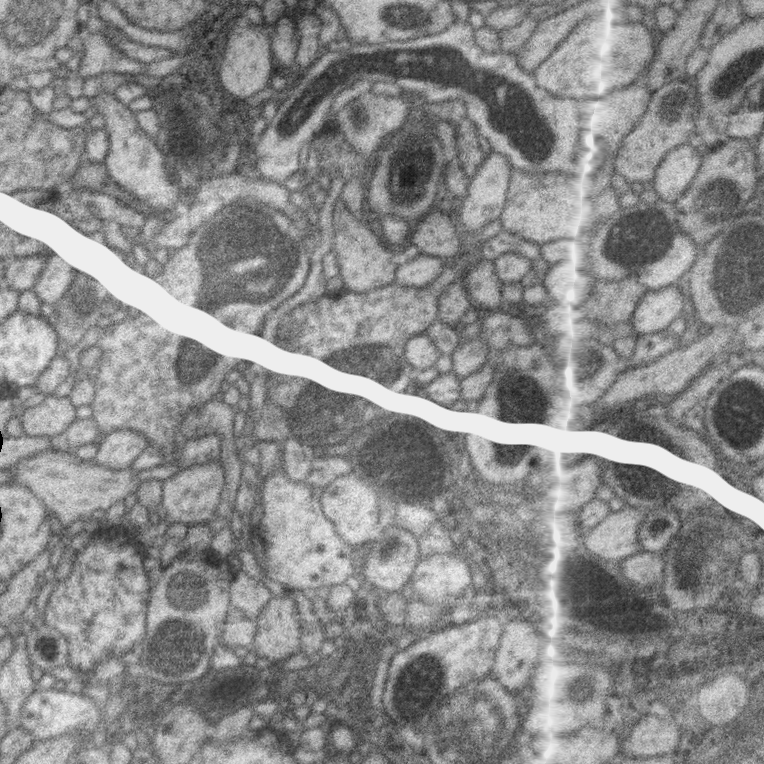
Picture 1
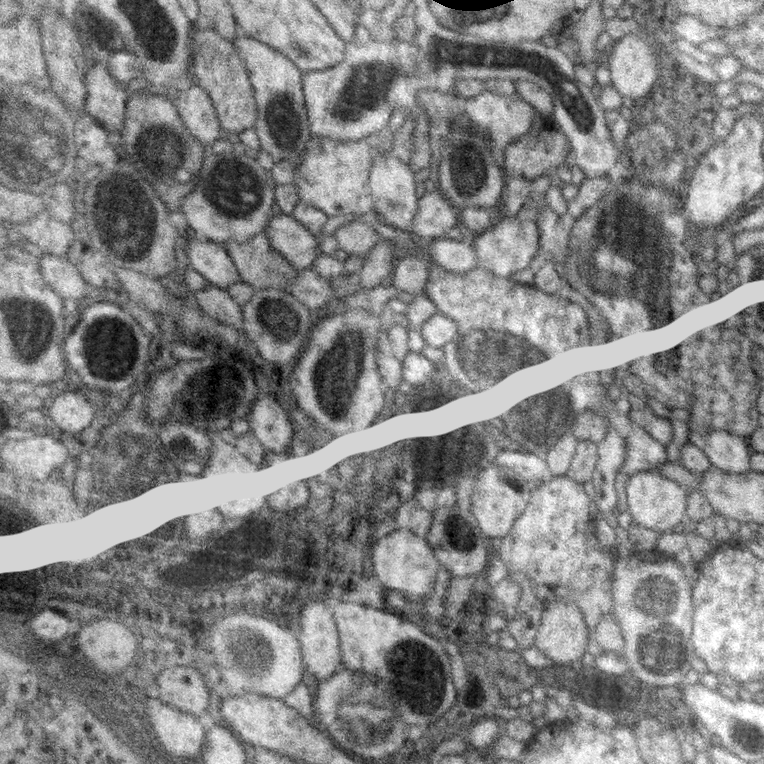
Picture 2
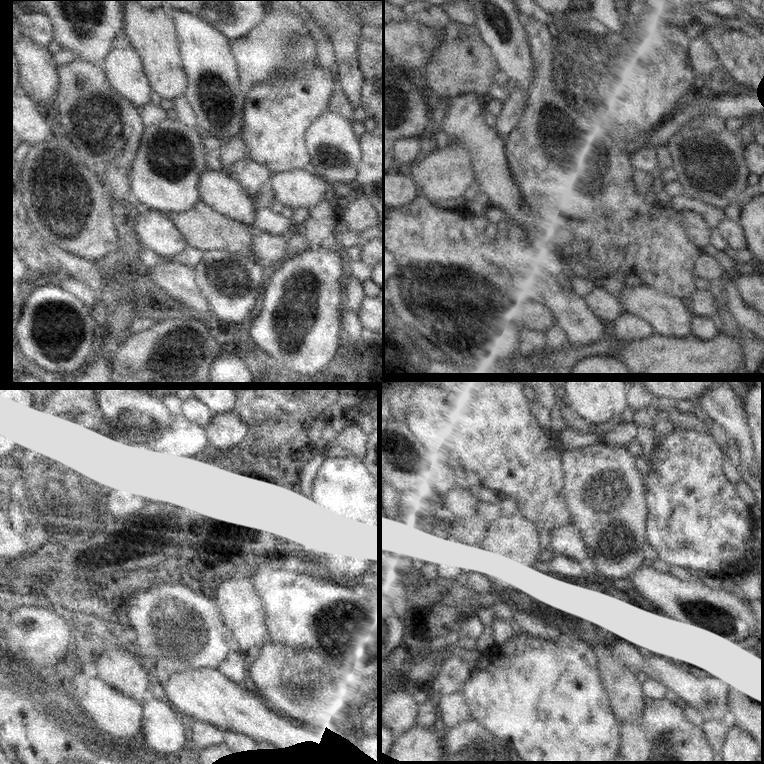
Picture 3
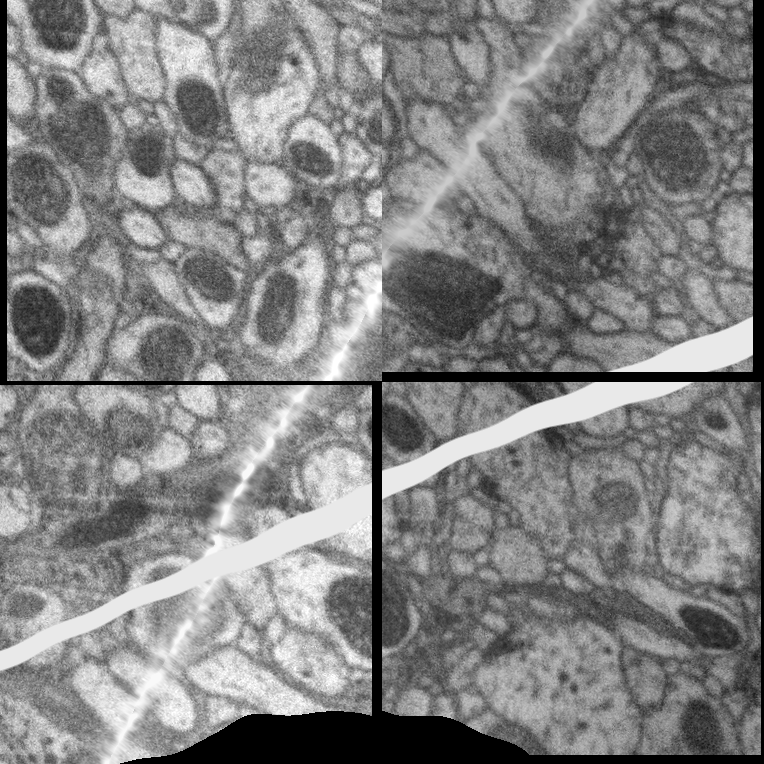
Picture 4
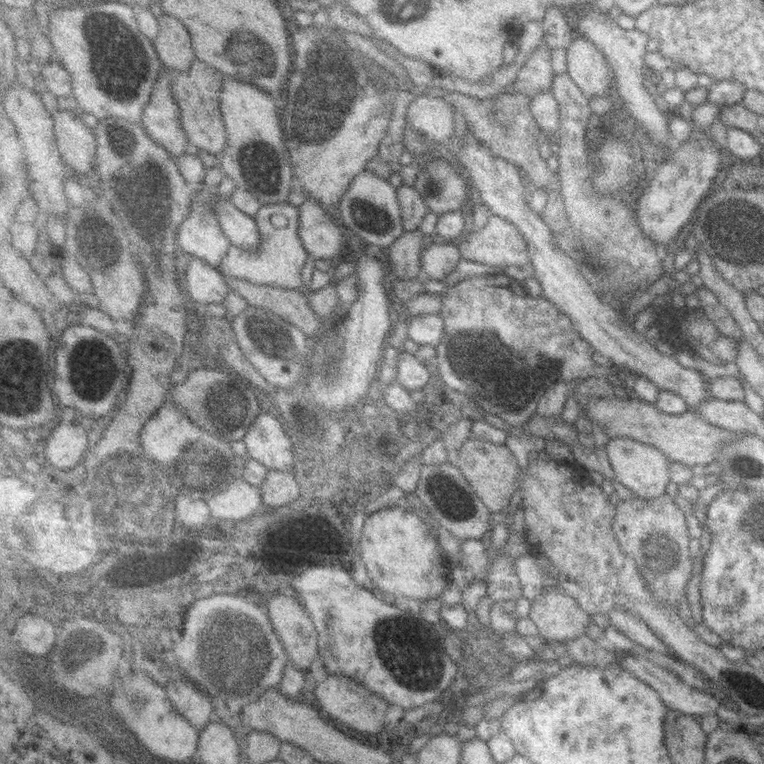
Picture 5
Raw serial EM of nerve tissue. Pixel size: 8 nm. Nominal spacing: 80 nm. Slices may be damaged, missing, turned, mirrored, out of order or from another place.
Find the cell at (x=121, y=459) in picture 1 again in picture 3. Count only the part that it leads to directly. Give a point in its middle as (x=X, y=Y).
(x=672, y=316)

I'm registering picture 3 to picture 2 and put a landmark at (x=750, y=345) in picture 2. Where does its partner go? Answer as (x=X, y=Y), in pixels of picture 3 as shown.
(x=686, y=213)

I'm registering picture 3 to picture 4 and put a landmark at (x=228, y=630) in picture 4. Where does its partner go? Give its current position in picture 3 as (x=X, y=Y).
(x=213, y=656)

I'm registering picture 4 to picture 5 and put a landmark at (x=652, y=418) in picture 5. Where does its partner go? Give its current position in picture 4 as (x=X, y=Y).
(x=592, y=336)

